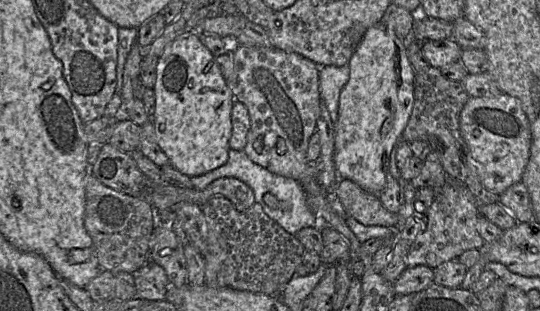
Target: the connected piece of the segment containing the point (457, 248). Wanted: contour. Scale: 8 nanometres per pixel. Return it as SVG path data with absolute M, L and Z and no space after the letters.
M448 180L438 190L435 200L425 215L421 232L409 247L405 256L407 268L423 265L434 269L444 262L458 259L466 250L482 249L485 242L477 230L479 205L465 185Z

